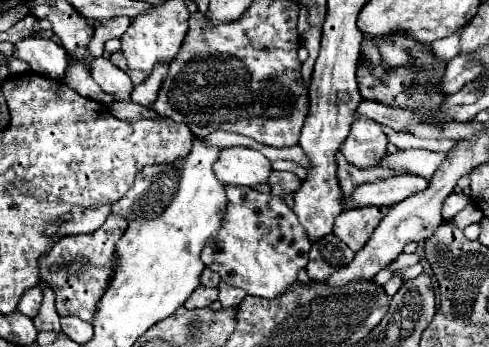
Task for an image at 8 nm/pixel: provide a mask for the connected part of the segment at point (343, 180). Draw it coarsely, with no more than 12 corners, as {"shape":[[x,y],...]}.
{"shape":[[336,153],[336,175],[344,197],[368,181],[392,177],[392,169],[358,169]]}

